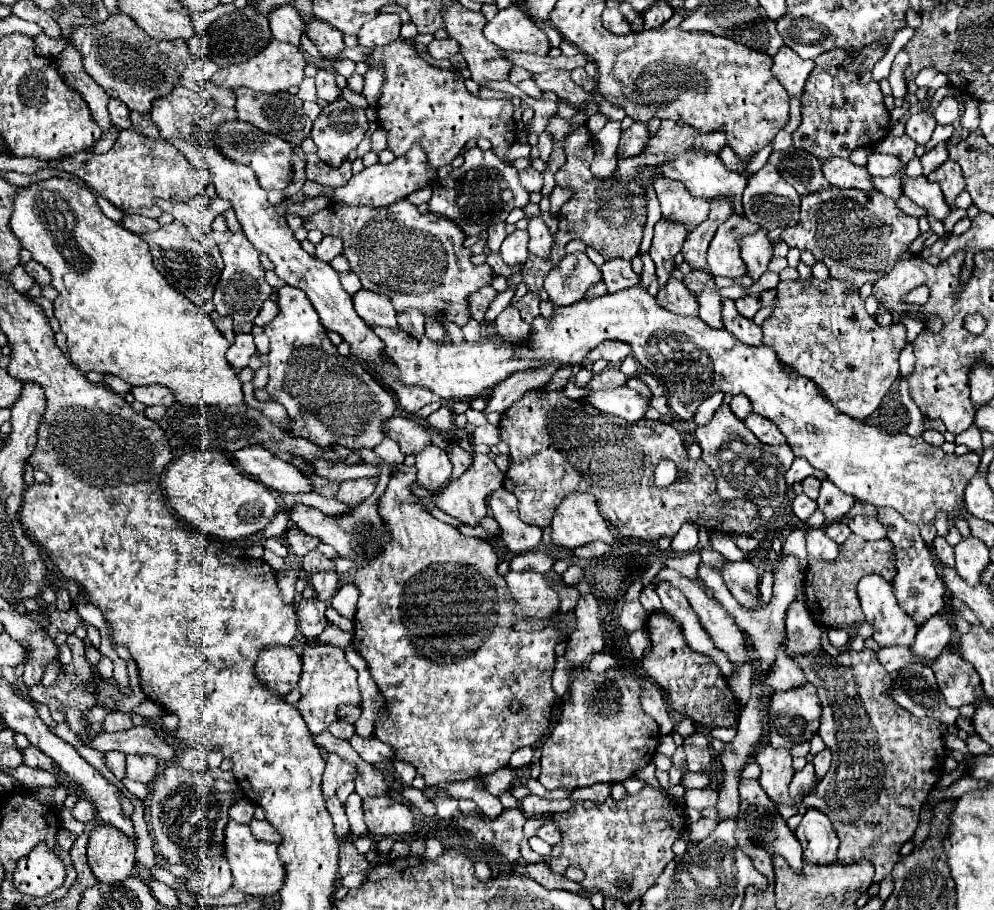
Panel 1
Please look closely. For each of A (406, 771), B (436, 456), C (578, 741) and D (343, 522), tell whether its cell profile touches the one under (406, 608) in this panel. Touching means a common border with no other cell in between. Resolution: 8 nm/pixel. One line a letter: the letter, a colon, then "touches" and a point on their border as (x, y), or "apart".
A: touches (407, 763)
B: touches (415, 474)
C: touches (547, 732)
D: touches (386, 529)

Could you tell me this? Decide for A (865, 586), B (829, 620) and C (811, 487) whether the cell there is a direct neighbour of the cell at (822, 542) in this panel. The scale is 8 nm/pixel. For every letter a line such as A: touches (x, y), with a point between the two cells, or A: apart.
A: apart
B: touches (826, 559)
C: apart

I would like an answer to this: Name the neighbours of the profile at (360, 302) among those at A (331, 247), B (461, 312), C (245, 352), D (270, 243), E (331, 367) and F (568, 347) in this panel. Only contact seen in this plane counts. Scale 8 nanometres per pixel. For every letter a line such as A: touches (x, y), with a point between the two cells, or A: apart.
A: apart
B: touches (382, 294)
C: apart
D: touches (358, 315)
E: apart
F: touches (385, 327)

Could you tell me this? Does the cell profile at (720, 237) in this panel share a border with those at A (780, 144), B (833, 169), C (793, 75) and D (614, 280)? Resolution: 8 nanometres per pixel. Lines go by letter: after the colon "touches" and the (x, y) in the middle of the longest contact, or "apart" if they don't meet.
A: apart
B: apart
C: apart
D: apart

